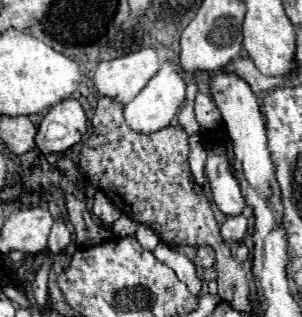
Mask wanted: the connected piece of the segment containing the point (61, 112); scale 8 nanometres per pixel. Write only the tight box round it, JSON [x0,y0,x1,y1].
[36,97,88,153]

